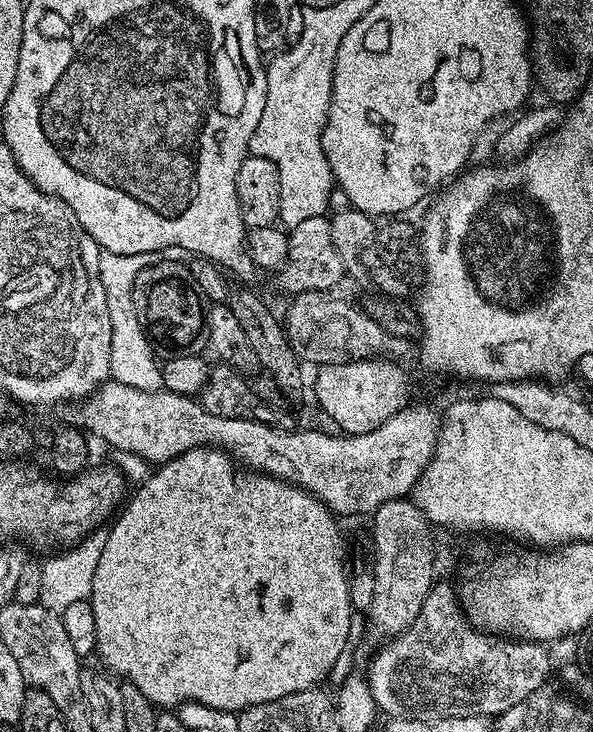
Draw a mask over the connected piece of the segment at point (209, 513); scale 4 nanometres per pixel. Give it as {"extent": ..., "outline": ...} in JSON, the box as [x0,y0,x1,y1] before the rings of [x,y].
{"extent":[90,446,352,714],"outline":[[[211,446],[191,448],[178,458],[167,460],[151,474],[148,474],[137,488],[140,489],[133,496],[131,493],[127,497],[126,503],[119,509],[115,519],[111,521],[111,524],[113,523],[112,528],[107,529],[106,544],[102,549],[98,568],[94,573],[90,599],[94,610],[94,630],[96,631],[95,655],[100,656],[101,662],[105,664],[103,667],[109,673],[119,677],[121,681],[138,686],[138,690],[142,690],[142,694],[146,694],[146,698],[150,698],[150,702],[160,710],[172,710],[186,703],[187,700],[197,700],[202,702],[204,706],[214,706],[214,710],[226,710],[227,712],[239,714],[250,706],[258,706],[262,702],[274,702],[274,698],[286,698],[286,694],[294,694],[307,688],[317,687],[321,683],[319,680],[339,662],[340,655],[343,654],[344,647],[348,644],[348,635],[352,632],[352,592],[348,589],[348,576],[344,573],[344,536],[340,533],[341,521],[320,499],[310,495],[306,489],[300,488],[297,484],[288,484],[285,480],[280,480],[276,476],[266,476],[262,472],[253,472],[251,468],[237,463],[229,453]]]}

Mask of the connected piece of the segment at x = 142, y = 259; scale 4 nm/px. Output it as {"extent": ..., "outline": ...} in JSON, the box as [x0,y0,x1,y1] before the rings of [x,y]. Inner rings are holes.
{"extent":[98,251,164,392],"outline":[[[101,251],[98,258],[98,274],[102,278],[102,290],[106,290],[106,306],[110,310],[110,366],[111,379],[122,382],[126,386],[134,386],[134,390],[159,392],[164,388],[164,374],[161,365],[156,364],[154,349],[148,335],[142,330],[142,322],[138,322],[138,314],[134,310],[134,278],[138,278],[146,266],[154,266],[161,260],[161,253],[143,252],[142,254],[114,254]]]}

